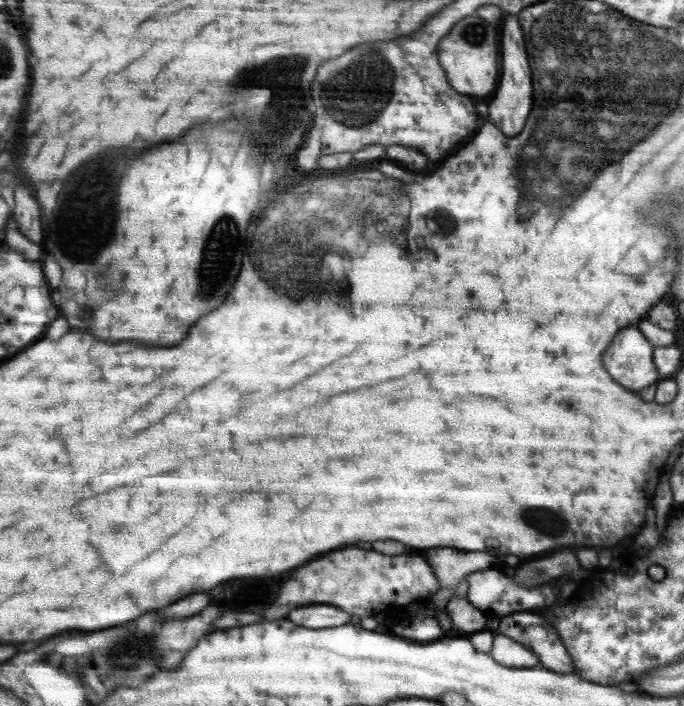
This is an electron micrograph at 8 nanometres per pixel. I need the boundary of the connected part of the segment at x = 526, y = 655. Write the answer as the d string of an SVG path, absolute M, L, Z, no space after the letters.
M500 633L495 634L489 654L498 664L506 667L532 668L532 666L541 666L540 660L534 652Z

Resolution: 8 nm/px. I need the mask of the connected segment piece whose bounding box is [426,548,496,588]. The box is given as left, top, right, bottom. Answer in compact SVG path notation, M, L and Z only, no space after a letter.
M454 548L426 550L426 556L430 556L430 564L438 568L438 576L442 576L442 588L454 588L468 574L488 570L496 562L496 558L486 552L464 552Z

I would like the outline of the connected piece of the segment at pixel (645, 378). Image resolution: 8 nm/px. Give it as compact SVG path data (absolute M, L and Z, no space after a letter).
M624 328L606 350L606 368L614 380L622 380L626 388L642 390L658 380L657 366L652 362L652 343L638 328Z

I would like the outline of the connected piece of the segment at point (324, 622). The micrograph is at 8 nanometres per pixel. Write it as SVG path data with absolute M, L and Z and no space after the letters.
M322 604L322 608L314 608L310 606L310 614L308 608L296 608L294 612L290 612L286 618L290 618L294 624L302 625L304 628L334 628L334 626L342 626L350 622L350 614L346 614L340 608Z

